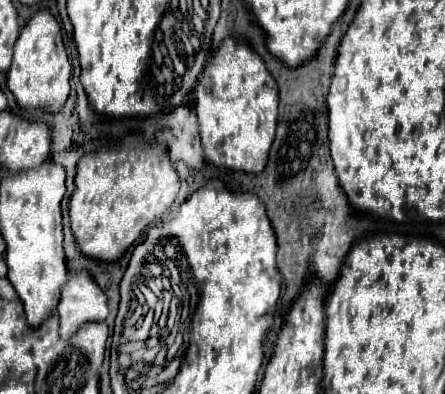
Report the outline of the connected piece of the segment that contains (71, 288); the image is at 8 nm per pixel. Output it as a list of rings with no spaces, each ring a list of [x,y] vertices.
[[[68,271],[68,283],[62,291],[62,305],[58,315],[60,337],[64,341],[78,333],[80,325],[106,319],[108,315],[106,295],[86,271],[82,273]]]

